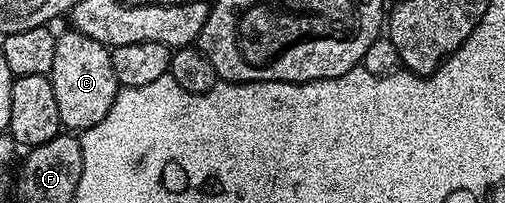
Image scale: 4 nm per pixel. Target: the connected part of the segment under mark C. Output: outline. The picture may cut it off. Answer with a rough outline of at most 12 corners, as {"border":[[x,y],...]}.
{"border":[[58,35],[49,79],[64,129],[94,127],[119,87],[108,47]]}

